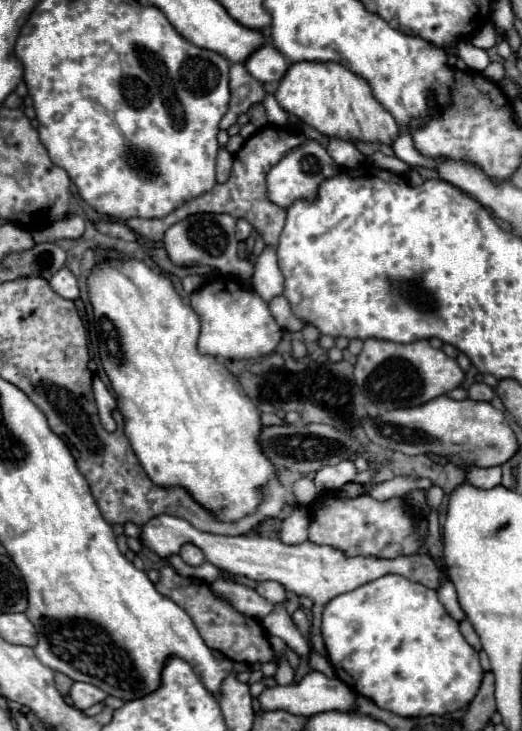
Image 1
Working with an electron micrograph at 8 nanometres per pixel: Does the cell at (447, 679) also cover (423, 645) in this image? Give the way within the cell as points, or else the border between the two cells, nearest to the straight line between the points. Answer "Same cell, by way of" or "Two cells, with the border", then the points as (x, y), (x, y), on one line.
Same cell, by way of (434, 661)

